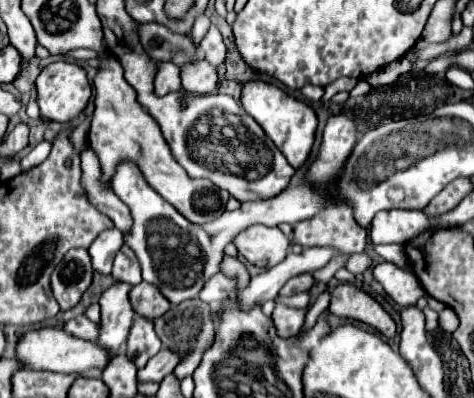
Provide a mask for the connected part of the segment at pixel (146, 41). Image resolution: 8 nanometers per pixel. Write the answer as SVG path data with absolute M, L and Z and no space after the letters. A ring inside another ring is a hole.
M155 22L139 24L137 34L141 36L141 46L153 60L173 62L177 66L185 66L197 60L191 36L173 34L165 26Z

